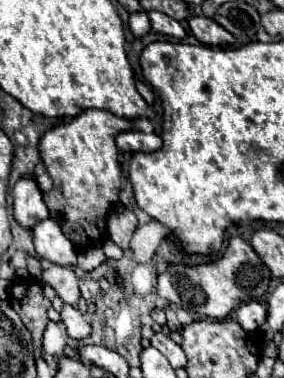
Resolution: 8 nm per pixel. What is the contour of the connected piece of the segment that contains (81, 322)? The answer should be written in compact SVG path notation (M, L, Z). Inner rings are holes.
M65 305L63 311L61 311L61 319L63 319L65 327L67 327L69 337L73 337L73 339L85 339L85 337L91 335L91 325L89 325L87 317L81 311L77 311L75 307Z

